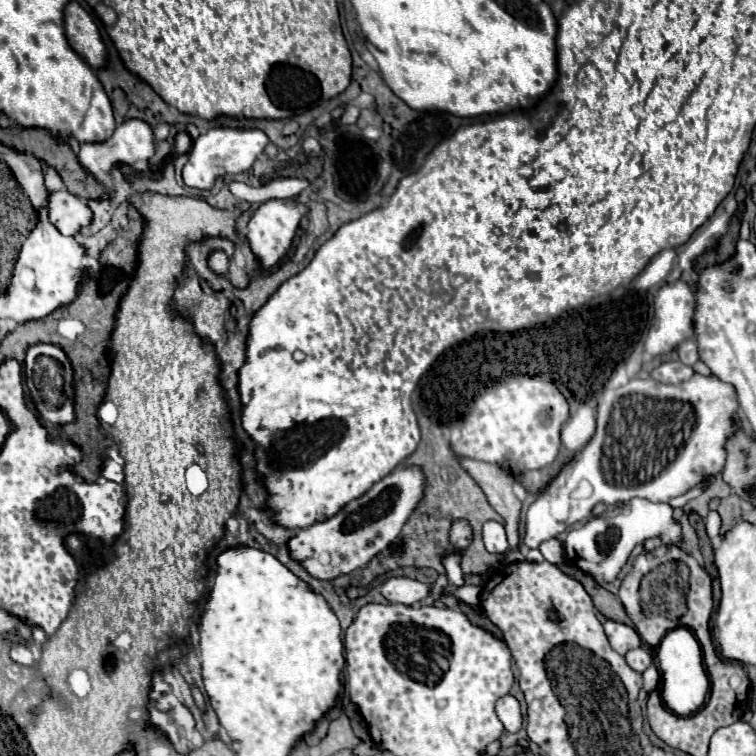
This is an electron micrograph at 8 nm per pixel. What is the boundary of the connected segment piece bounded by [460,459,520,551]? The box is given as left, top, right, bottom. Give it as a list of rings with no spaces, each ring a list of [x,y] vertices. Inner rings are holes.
[[[460,459],[460,463],[472,475],[472,479],[484,489],[490,507],[504,517],[510,549],[518,551],[520,549],[520,535],[518,535],[520,501],[512,491],[514,477],[506,469],[492,463],[482,463],[472,459]]]

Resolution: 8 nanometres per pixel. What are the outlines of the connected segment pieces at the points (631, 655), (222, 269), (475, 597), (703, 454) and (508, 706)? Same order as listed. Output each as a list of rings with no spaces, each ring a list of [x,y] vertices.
[[[638,647],[638,649],[632,649],[626,653],[626,663],[634,669],[634,671],[644,671],[648,665],[652,665],[652,657],[650,653],[644,649],[644,647]]]
[[[214,253],[210,257],[210,267],[216,271],[216,273],[226,273],[228,269],[228,257],[224,253]]]
[[[464,585],[460,589],[454,589],[452,593],[456,599],[468,603],[468,605],[474,605],[478,607],[480,605],[480,587],[474,587],[474,585]]]
[[[698,373],[680,385],[632,379],[624,387],[604,391],[594,437],[530,505],[524,545],[536,549],[542,541],[590,517],[598,503],[616,505],[632,497],[668,503],[704,477],[718,475],[726,461],[724,443],[734,431],[732,417],[738,417],[738,411],[732,385]]]
[[[504,695],[496,703],[496,713],[508,733],[516,733],[522,727],[522,713],[520,713],[520,703],[512,695]]]

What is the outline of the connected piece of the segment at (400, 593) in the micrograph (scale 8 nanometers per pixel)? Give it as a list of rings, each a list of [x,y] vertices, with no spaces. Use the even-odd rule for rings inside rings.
[[[392,577],[380,585],[380,593],[390,603],[402,603],[402,605],[414,605],[422,601],[428,595],[430,587],[408,577]]]

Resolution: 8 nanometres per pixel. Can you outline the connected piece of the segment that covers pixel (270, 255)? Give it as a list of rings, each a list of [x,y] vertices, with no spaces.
[[[272,199],[256,209],[248,223],[246,239],[262,269],[270,269],[286,255],[300,219],[302,211],[292,201]]]

